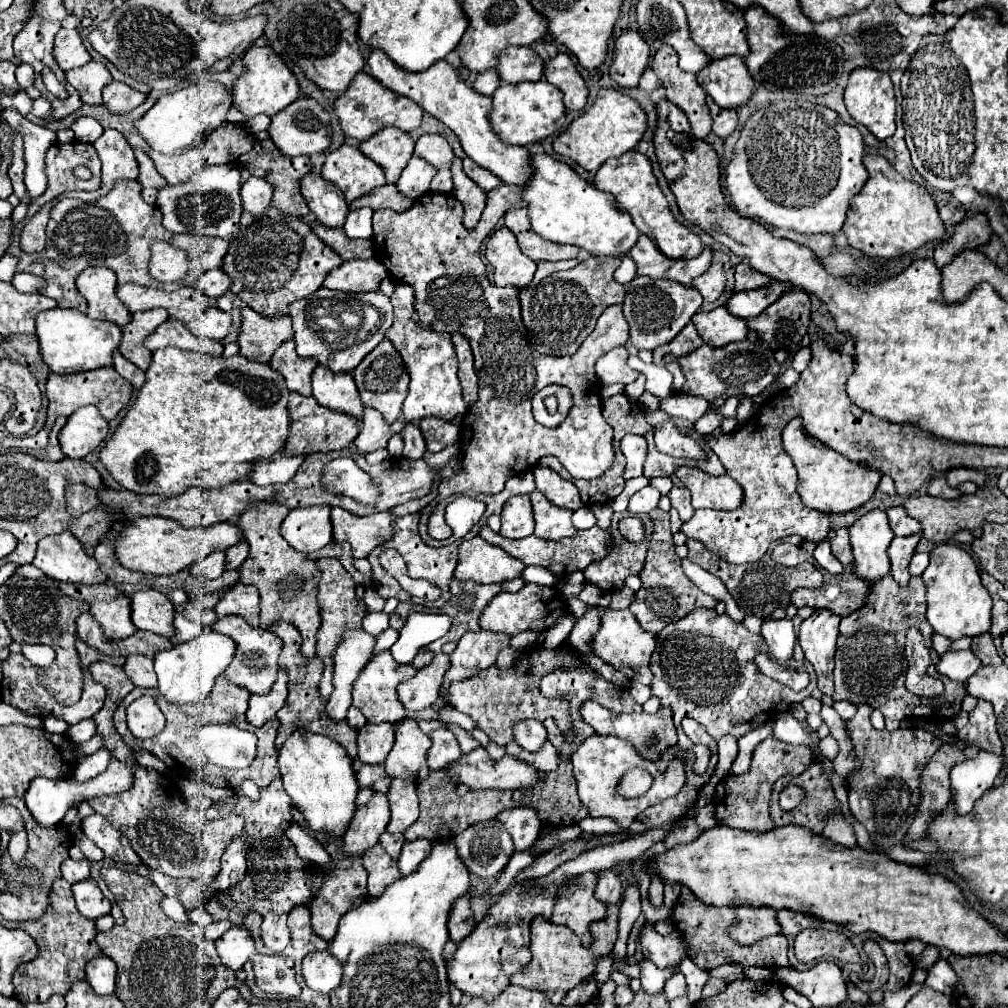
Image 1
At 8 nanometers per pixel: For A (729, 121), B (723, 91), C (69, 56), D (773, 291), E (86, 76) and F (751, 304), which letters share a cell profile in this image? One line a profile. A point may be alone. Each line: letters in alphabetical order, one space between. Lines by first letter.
A
B
C
D F
E

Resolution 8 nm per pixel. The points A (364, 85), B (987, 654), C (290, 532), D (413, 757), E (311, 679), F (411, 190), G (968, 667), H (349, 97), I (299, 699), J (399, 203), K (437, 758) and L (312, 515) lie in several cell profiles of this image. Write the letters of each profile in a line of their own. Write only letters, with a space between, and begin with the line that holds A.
A H
B
C L
D
E I
F
G
J
K

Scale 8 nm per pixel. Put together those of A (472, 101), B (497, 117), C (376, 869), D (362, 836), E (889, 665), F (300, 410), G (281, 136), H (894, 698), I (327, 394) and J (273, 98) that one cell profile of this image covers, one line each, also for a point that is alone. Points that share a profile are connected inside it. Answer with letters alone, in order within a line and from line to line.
A
B
C
D
E H
F
G
I
J

